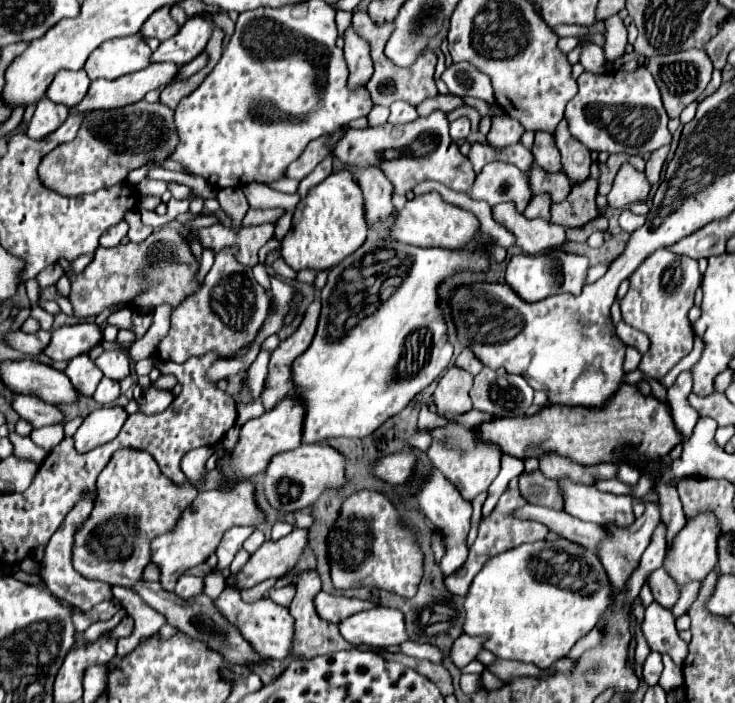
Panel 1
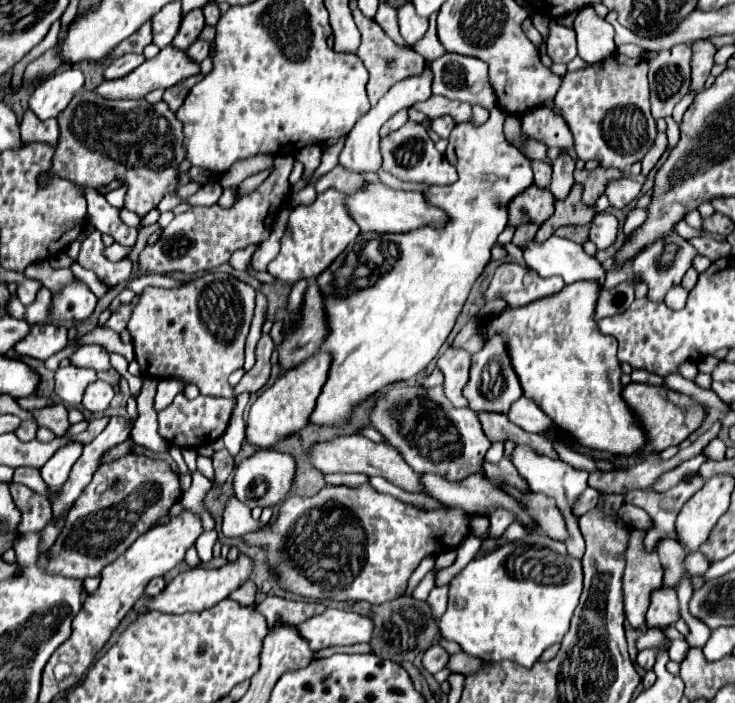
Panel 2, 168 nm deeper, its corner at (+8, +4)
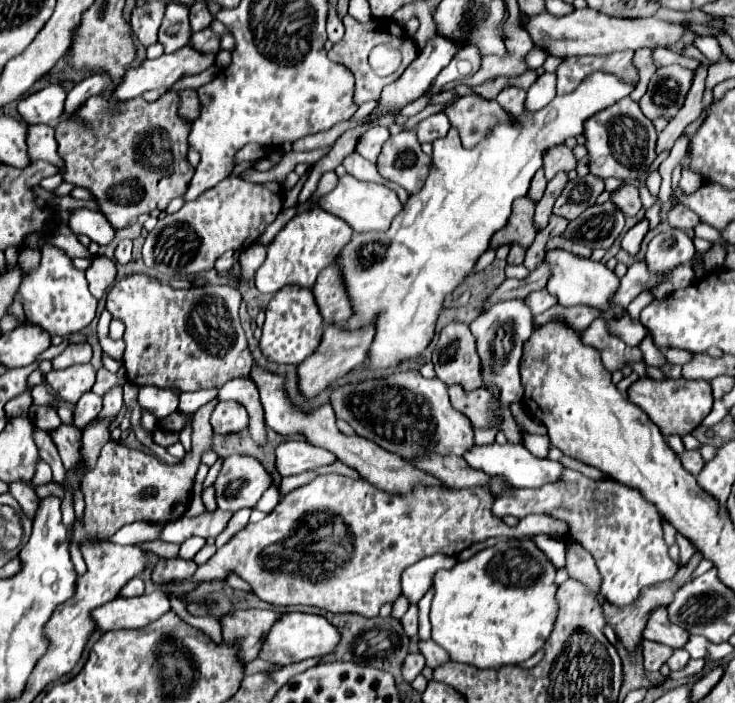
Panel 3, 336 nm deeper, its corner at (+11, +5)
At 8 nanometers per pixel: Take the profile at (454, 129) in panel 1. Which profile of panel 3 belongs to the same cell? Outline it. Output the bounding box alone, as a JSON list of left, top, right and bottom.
[417,113,449,143]

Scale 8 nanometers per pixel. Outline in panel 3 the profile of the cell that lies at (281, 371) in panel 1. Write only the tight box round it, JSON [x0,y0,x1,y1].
[313,263,351,325]

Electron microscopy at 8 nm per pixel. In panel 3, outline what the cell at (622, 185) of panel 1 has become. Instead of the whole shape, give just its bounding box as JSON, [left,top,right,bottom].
[611,185,641,215]

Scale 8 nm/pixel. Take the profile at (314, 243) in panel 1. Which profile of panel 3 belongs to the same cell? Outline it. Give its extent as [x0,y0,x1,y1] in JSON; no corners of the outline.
[255,207,353,293]

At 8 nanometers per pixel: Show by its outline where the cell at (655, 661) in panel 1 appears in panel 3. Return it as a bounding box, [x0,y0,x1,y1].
[641,639,673,671]

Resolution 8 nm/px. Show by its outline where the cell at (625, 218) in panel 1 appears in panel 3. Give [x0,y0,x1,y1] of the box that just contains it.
[621,217,649,255]

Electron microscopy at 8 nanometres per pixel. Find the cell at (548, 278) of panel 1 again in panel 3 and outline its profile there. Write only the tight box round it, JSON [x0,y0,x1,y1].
[523,289,557,315]

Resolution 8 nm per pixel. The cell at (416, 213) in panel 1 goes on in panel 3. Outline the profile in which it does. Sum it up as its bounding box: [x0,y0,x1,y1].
[317,175,403,233]

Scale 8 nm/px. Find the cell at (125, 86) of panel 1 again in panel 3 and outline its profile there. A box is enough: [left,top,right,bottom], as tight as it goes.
[113,45,215,101]

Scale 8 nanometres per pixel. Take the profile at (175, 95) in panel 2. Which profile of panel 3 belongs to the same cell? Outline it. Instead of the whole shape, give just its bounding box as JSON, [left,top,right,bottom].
[177,89,199,121]

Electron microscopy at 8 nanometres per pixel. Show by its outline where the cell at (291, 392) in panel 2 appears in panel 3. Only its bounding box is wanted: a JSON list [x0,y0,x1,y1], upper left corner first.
[297,325,373,399]

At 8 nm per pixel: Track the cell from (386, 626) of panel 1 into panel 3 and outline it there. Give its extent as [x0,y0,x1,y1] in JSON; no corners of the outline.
[259,613,341,665]

